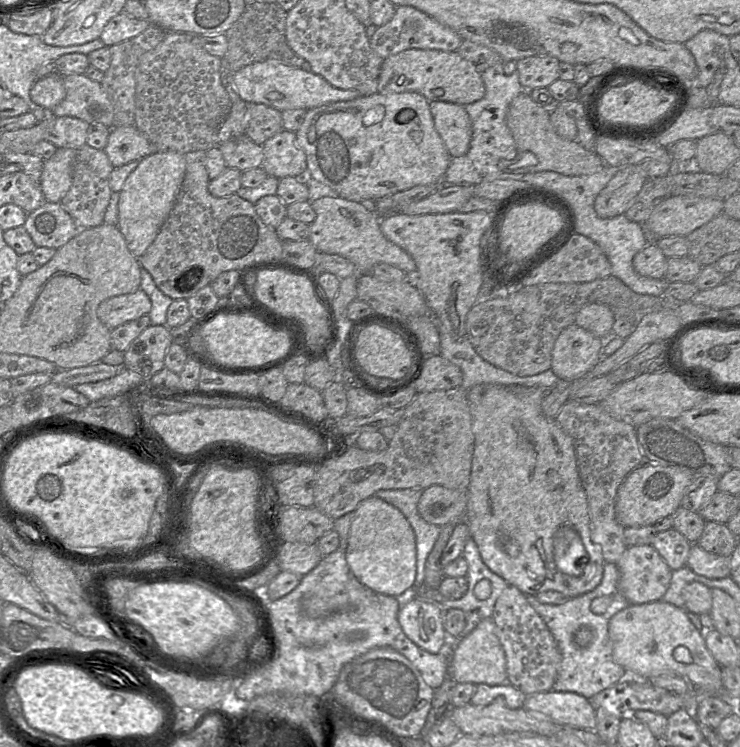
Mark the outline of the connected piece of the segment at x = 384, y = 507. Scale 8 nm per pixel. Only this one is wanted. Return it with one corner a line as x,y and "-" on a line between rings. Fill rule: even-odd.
376,496
362,500
353,511
346,561
356,579
374,592
400,596
406,590
413,590
416,577
416,541
414,531
406,517
395,506

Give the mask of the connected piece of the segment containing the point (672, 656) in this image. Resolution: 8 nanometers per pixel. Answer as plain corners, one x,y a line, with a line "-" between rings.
663,600
629,605
611,617
608,632
613,659
627,671
628,677
649,679
661,674
680,674
701,691
723,692
721,666
682,608

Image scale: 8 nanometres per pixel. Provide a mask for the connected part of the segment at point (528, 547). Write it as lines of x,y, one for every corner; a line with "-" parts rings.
479,384
468,390
469,410
472,417
474,451
472,455
470,482
467,488
467,508
465,521
470,537
475,541
485,565
502,577
509,585
517,587
522,593
536,596
545,591
556,591
570,599
594,590
601,582
604,559
601,547
591,539
590,519
586,494
579,476
574,445
556,423
555,419
546,417
541,411
541,402
549,388
502,386
497,384

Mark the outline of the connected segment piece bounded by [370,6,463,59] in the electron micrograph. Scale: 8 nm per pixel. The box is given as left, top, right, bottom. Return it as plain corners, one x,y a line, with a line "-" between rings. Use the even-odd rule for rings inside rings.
412,6
396,7
395,15
386,24
377,27
370,37
372,49
382,58
408,49
457,51
463,38
451,28

